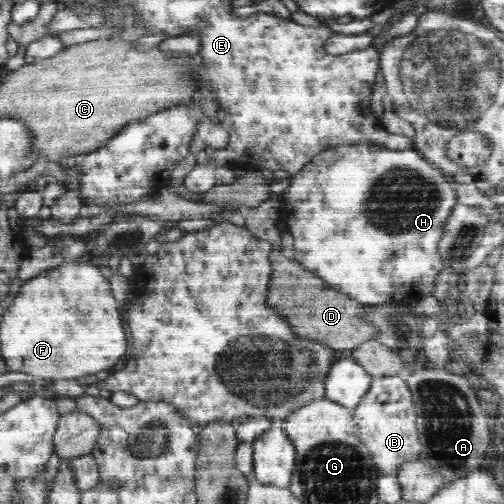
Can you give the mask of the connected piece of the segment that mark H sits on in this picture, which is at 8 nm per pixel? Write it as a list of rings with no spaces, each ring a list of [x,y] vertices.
[[[358,143],[357,145],[340,145],[330,147],[328,150],[316,154],[301,172],[296,175],[288,175],[290,186],[278,197],[282,206],[279,208],[281,220],[286,220],[288,230],[294,239],[294,250],[296,261],[300,261],[304,268],[308,268],[314,274],[326,281],[330,287],[338,289],[340,292],[352,297],[355,301],[365,305],[378,305],[388,302],[402,302],[406,305],[414,303],[423,296],[430,296],[434,292],[436,286],[436,276],[446,269],[444,259],[438,256],[438,247],[436,244],[440,242],[440,236],[444,234],[444,226],[448,222],[448,216],[452,212],[452,208],[456,206],[455,187],[452,182],[448,182],[448,176],[444,172],[440,172],[432,161],[426,159],[416,150],[388,150],[388,147],[372,146],[370,144]]]

